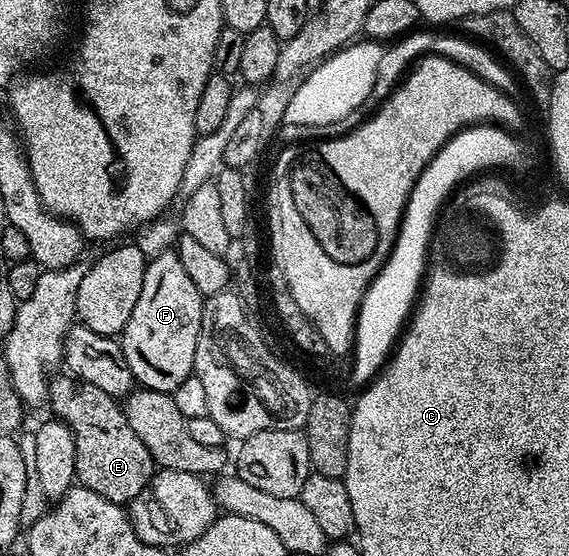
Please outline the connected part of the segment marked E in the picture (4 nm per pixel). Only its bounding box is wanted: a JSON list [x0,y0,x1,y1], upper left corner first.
[47,376,157,504]

